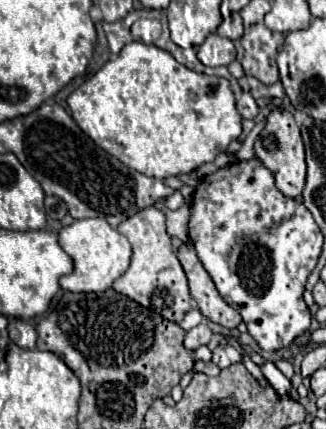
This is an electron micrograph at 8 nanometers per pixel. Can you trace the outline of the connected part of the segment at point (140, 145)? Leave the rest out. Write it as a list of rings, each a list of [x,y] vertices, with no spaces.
[[[144,42],[126,44],[114,60],[106,62],[90,80],[70,94],[68,106],[76,124],[94,144],[128,168],[158,180],[188,174],[212,162],[242,132],[242,116],[236,110],[234,94],[226,78],[194,72],[178,64],[170,52]]]

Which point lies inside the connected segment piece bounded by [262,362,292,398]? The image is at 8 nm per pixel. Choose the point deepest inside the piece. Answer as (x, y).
(280, 383)

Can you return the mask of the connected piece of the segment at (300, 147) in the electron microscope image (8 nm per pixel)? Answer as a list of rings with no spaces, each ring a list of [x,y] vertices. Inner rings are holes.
[[[272,108],[272,112],[266,118],[266,126],[260,132],[254,148],[256,148],[256,158],[262,160],[262,164],[272,170],[278,190],[288,198],[300,198],[302,188],[306,184],[306,160],[304,160],[304,144],[300,136],[300,126],[296,124],[294,116],[286,110]]]

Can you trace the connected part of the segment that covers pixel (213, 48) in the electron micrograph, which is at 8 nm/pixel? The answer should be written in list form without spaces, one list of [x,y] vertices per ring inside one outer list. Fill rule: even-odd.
[[[210,34],[198,48],[198,60],[206,66],[228,66],[236,58],[234,42],[218,34]]]

